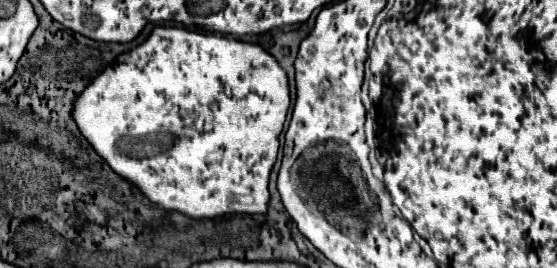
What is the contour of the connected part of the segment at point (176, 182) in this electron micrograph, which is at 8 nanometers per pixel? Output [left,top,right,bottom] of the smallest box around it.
[74,26,290,218]

